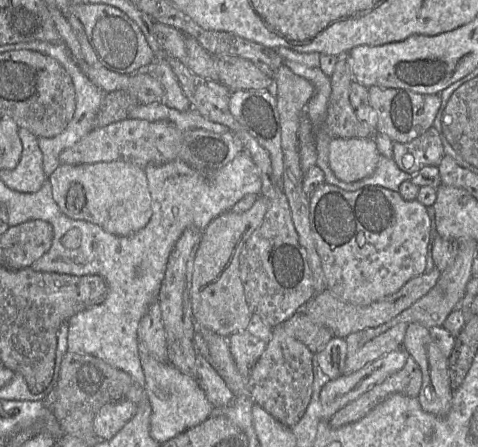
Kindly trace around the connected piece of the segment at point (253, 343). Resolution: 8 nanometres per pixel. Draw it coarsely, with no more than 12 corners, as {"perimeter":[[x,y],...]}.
{"perimeter":[[247,331],[228,336],[238,371],[249,377],[267,343]]}

